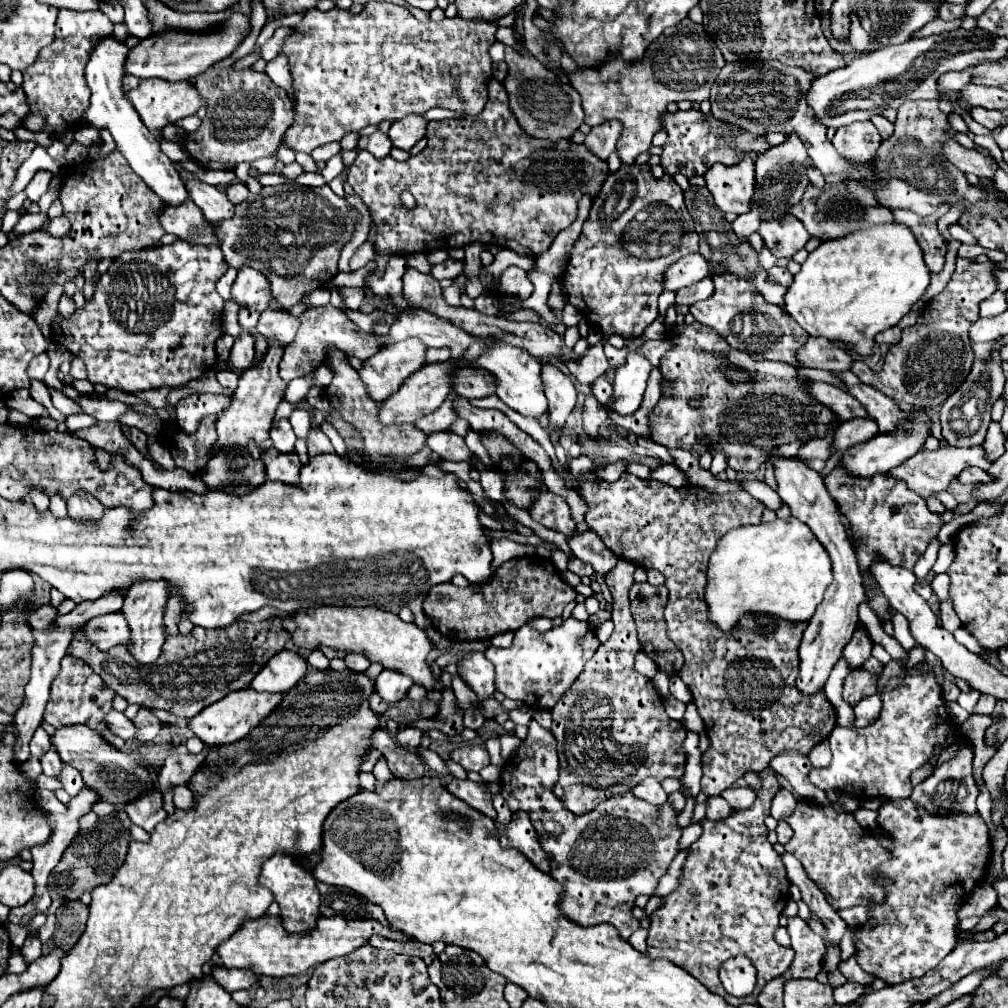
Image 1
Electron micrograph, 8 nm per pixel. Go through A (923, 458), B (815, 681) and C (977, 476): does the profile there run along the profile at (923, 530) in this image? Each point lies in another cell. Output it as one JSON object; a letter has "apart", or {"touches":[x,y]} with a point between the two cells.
{"A":{"touches":[907,486]},"B":{"touches":[860,571]},"C":"apart"}

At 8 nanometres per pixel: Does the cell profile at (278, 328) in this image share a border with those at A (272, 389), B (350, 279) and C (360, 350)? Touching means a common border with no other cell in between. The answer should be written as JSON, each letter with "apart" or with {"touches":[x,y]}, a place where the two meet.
{"A":{"touches":[277,341]},"B":"apart","C":{"touches":[296,333]}}

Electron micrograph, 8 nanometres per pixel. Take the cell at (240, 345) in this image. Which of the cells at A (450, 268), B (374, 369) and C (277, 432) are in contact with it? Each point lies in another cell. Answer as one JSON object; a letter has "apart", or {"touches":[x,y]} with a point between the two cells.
{"A":"apart","B":"apart","C":"apart"}

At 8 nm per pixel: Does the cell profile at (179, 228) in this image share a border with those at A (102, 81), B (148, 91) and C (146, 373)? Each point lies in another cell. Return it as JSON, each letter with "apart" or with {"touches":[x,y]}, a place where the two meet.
{"A":{"touches":[179,204]},"B":"apart","C":{"touches":[197,244]}}

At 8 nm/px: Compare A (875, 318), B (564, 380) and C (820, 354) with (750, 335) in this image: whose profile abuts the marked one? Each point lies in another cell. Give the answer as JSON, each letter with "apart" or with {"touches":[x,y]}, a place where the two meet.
{"A":{"touches":[797,323]},"B":"apart","C":{"touches":[797,352]}}

